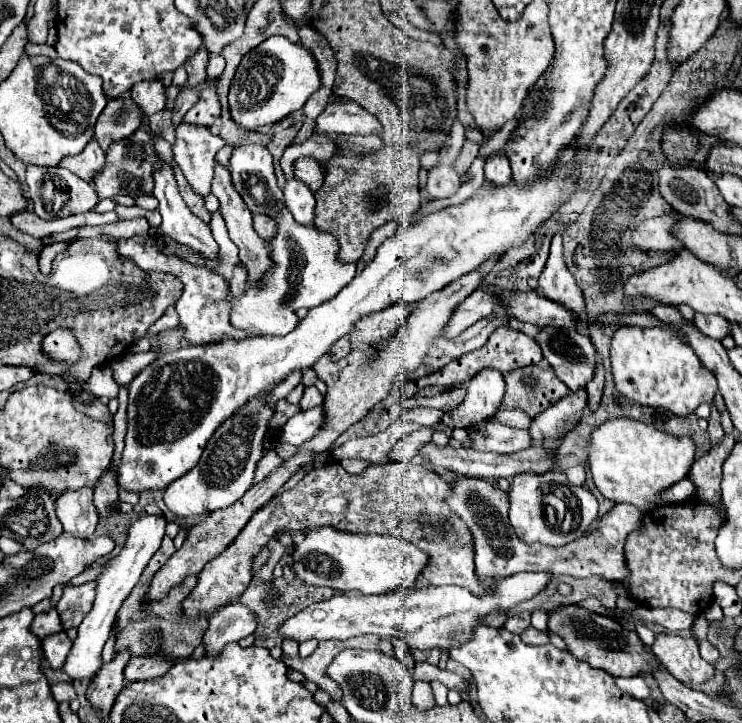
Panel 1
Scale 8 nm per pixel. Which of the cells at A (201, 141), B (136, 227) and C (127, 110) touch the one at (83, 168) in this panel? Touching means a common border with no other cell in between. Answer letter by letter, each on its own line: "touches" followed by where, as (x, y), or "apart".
A: apart
B: apart
C: touches (99, 145)

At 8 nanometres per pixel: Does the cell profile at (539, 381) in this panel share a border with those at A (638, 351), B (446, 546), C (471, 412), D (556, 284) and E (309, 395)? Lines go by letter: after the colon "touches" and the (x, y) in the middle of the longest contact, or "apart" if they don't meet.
A: apart
B: apart
C: touches (504, 390)
D: apart
E: apart

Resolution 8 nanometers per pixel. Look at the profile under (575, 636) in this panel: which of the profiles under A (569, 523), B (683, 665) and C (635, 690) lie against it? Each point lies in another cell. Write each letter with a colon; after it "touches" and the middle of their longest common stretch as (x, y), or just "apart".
A: apart
B: touches (653, 654)
C: touches (626, 676)

